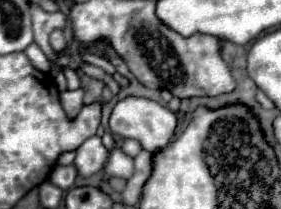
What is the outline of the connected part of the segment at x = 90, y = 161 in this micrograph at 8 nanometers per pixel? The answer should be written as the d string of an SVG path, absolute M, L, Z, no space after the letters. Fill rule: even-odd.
M99 136L87 138L79 148L75 156L75 166L79 170L79 176L91 176L99 170L103 170L105 162L109 158L109 150L103 146Z

